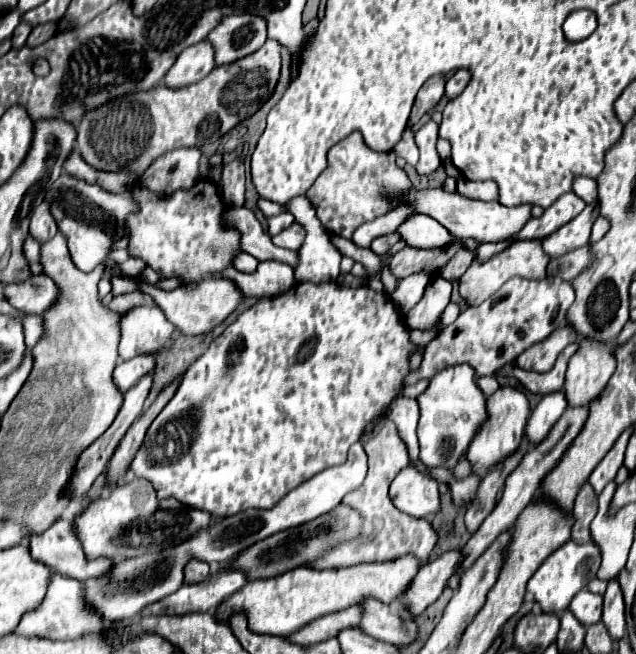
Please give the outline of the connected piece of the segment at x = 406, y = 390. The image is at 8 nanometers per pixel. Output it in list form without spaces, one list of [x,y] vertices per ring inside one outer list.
[[[418,381],[416,385],[406,385],[406,387],[400,389],[398,395],[400,397],[412,397],[414,399],[414,397],[418,397],[426,389],[426,385],[428,385],[428,381]]]

